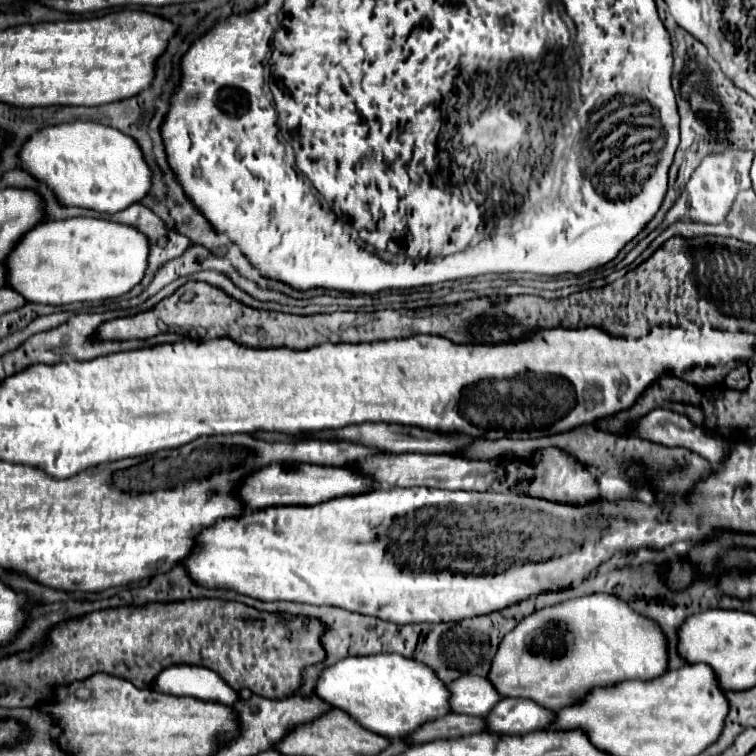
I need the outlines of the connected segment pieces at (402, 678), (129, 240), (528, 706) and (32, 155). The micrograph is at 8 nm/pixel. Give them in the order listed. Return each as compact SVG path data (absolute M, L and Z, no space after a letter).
M400 654L350 656L326 668L316 684L314 694L324 698L332 708L342 708L362 728L386 738L406 736L420 724L450 712L450 692L436 674L422 662L408 660Z
M70 218L60 222L44 222L32 228L20 246L12 248L12 256L4 260L6 266L6 286L24 296L26 302L66 306L74 302L108 300L132 290L144 276L148 260L148 238L126 224L116 224L100 218Z
M504 698L492 712L484 718L488 720L490 734L528 734L536 730L544 730L556 712L538 706L532 700L518 700L518 698Z
M76 120L42 128L24 142L18 160L24 172L52 190L58 204L88 208L100 214L116 214L132 206L144 198L152 186L152 174L138 144L116 128L98 122Z

